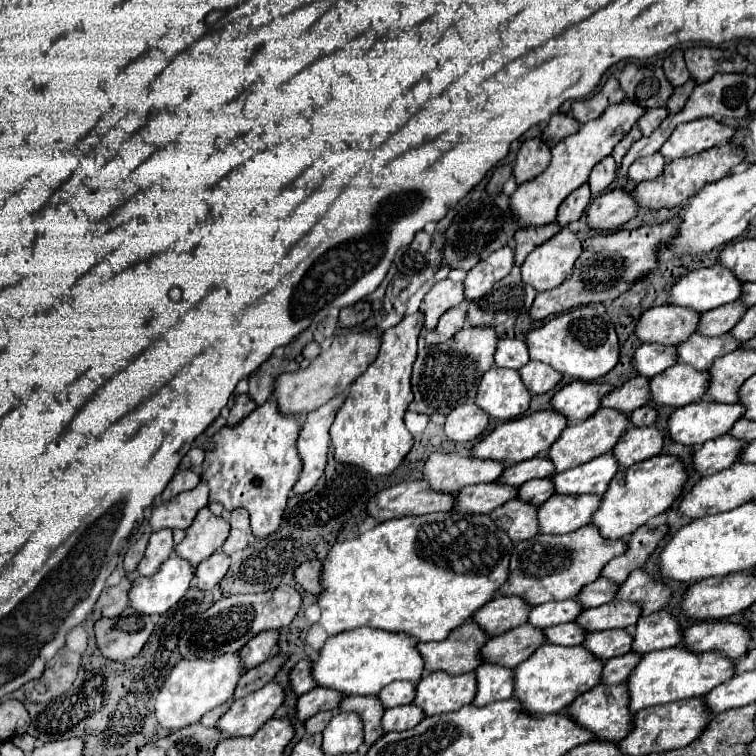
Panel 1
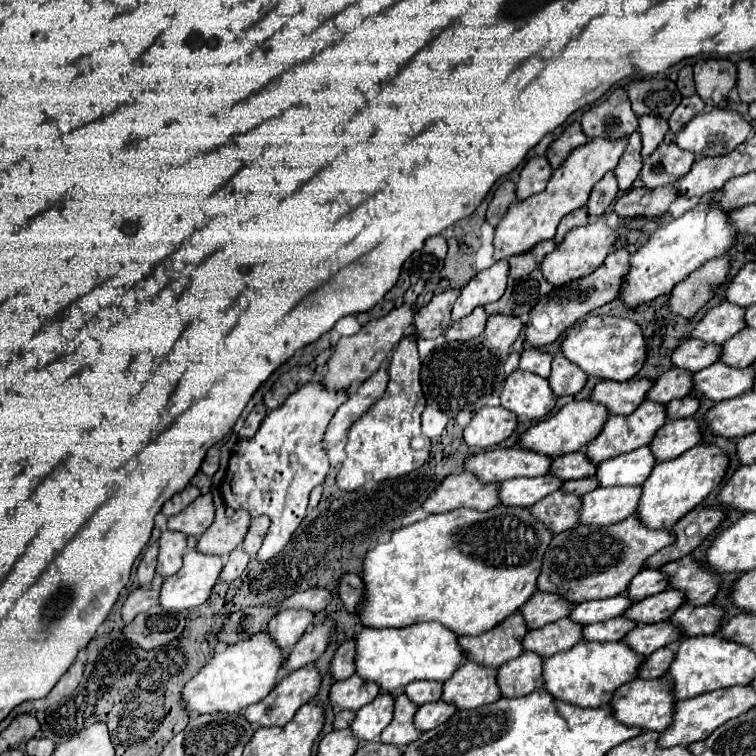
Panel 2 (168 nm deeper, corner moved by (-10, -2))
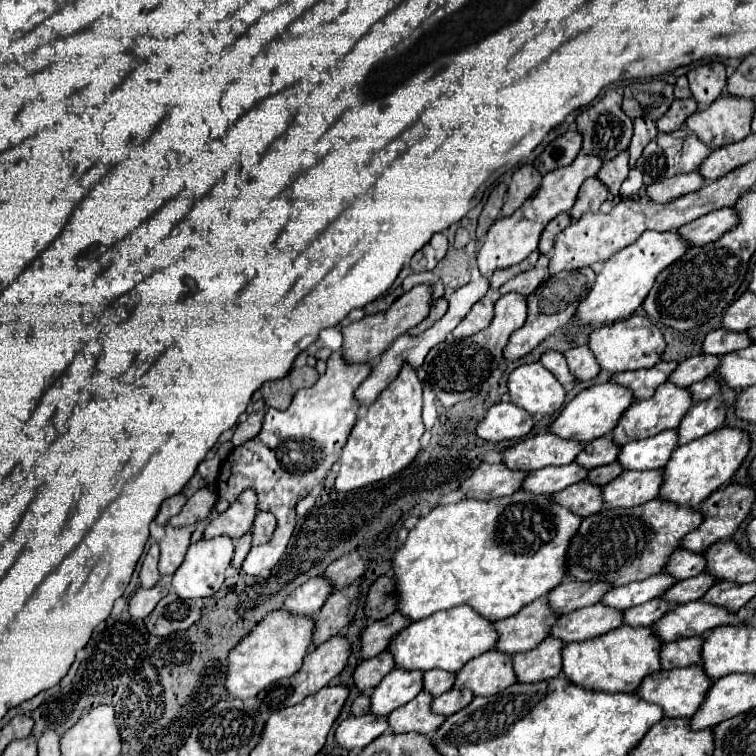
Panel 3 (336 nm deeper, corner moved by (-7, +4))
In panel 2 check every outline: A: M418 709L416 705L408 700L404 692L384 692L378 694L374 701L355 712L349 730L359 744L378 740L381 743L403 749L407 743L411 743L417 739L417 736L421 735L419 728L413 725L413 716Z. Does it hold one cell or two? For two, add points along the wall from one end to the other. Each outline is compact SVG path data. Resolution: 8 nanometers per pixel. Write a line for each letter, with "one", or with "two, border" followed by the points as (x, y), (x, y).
A: two, border (394, 693), (391, 696), (392, 716), (379, 734), (378, 739)

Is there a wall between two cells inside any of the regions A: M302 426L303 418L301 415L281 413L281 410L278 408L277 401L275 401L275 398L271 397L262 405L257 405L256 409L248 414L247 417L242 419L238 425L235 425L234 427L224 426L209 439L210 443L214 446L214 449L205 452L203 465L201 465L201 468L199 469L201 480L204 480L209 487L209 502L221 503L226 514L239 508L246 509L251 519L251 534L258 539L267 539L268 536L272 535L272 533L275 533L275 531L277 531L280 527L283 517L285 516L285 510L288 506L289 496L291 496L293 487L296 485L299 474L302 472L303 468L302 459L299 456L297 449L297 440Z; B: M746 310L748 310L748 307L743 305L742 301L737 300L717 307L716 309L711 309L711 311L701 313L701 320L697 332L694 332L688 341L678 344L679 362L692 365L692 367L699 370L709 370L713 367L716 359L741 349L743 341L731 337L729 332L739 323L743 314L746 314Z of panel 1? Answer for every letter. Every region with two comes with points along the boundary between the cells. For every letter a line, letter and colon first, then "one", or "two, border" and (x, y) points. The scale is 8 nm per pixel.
A: one
B: two, border (696, 332), (708, 336), (728, 333)

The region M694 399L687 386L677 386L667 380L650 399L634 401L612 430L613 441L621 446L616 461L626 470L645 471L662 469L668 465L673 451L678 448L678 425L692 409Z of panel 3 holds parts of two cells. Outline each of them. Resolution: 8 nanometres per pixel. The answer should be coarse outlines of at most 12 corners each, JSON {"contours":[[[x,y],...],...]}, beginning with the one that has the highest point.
{"contours":[[[667,380],[636,400],[612,430],[623,446],[678,428],[693,405]],[[678,428],[621,446],[626,470],[662,469],[678,448]]]}

